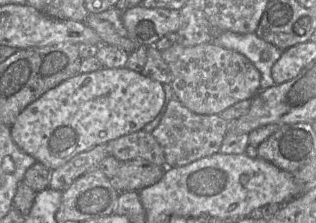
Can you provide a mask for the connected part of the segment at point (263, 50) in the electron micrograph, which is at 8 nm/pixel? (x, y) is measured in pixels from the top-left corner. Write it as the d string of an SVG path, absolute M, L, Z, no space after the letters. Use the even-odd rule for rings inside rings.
M225 31L216 34L212 43L247 57L260 72L261 90L267 89L275 84L271 75L271 69L283 51L259 38L255 32L238 34Z

